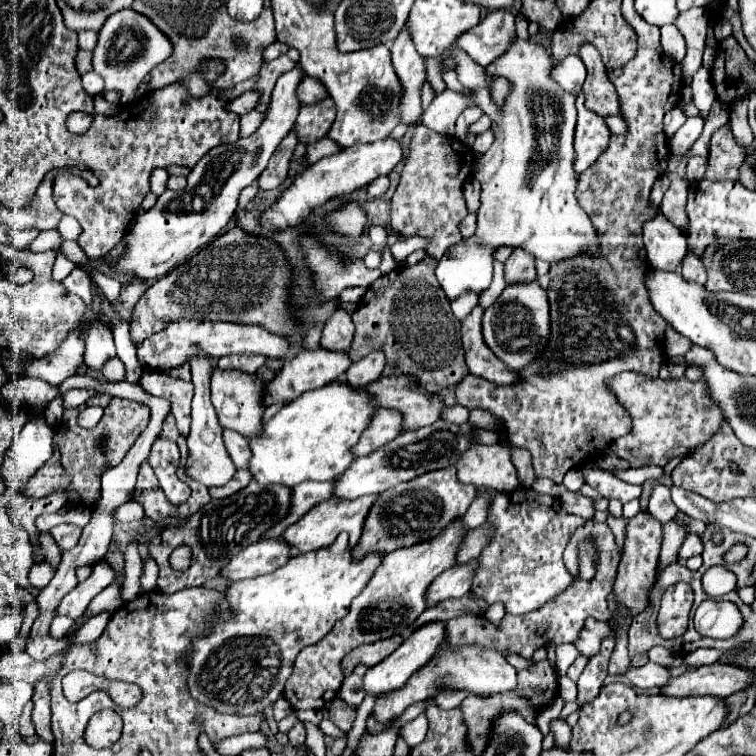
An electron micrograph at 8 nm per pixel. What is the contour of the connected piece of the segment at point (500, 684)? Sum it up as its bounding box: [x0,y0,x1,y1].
[374,643,518,721]

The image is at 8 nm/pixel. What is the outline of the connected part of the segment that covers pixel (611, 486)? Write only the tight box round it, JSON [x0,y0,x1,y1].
[586,469,642,503]

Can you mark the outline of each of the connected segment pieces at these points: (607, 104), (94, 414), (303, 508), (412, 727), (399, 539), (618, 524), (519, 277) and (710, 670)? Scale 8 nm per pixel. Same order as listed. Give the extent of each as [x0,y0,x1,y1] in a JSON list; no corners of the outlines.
[[580,45,622,117],[78,407,102,427],[264,479,336,537],[398,713,428,748],[354,467,476,557],[606,514,626,549],[504,247,536,283],[660,665,752,697]]

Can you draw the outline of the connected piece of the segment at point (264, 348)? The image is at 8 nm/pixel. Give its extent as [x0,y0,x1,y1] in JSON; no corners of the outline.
[138,319,290,369]

